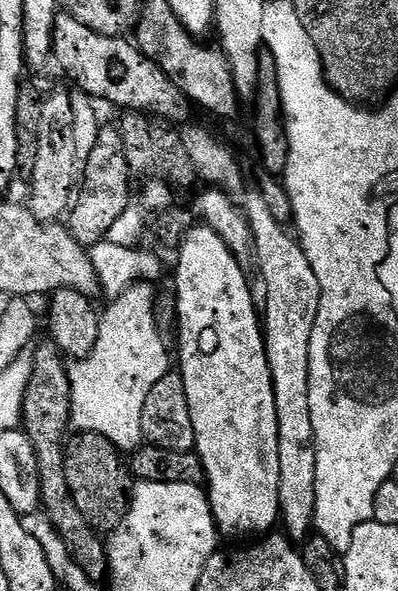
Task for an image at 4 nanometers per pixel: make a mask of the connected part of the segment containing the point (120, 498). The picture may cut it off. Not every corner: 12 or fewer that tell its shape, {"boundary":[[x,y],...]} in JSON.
{"boundary":[[105,435],[66,442],[65,479],[96,533],[129,511],[133,478]]}

